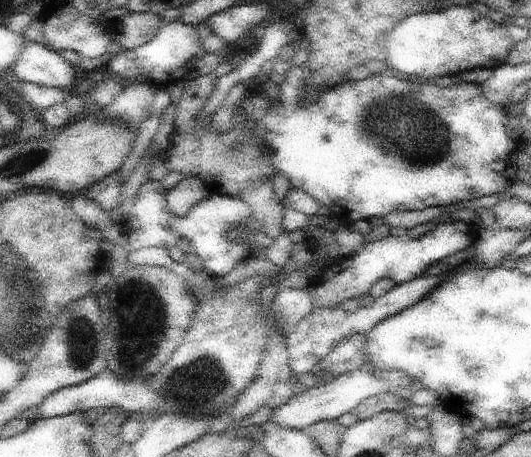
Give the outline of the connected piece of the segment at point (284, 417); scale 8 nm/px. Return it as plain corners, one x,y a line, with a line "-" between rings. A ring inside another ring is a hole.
367,366
355,372
338,376
325,384
310,389
305,388
304,391
296,393
280,407
273,410
269,422
273,421
282,429
304,431
316,422
341,418
346,412
355,412
362,400
367,397
386,394
388,390
409,386
414,380
414,376
400,370
381,371

